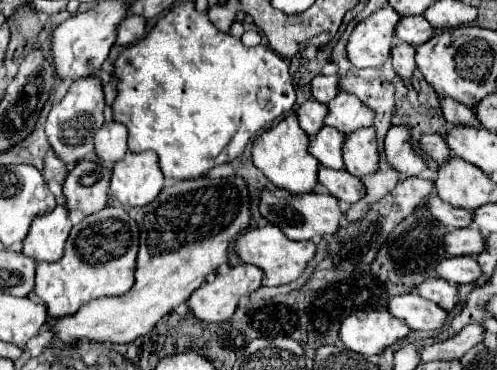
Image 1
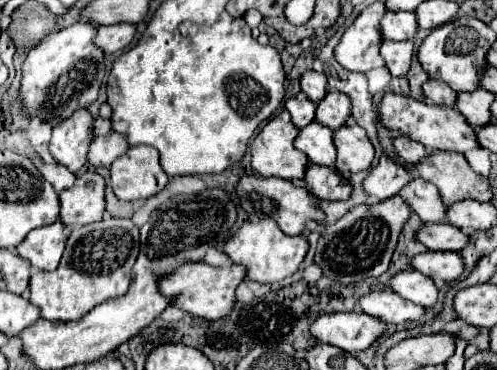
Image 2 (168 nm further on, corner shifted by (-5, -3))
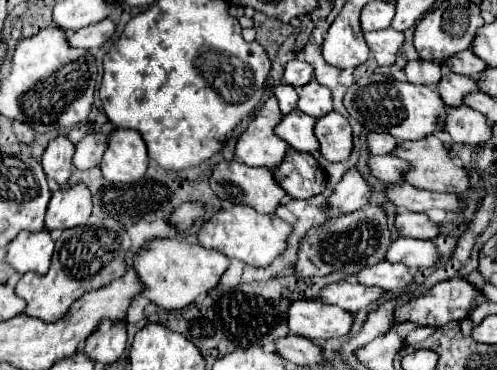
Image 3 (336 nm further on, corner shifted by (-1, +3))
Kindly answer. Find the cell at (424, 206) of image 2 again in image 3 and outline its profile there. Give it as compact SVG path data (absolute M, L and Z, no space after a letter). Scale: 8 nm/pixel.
M369 155L367 167L371 175L375 175L377 179L387 181L387 183L397 183L397 181L403 181L403 175L409 169L409 163L393 155L383 155L383 157Z

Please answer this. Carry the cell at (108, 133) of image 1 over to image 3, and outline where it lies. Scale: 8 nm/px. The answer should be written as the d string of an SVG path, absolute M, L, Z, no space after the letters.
M95 133L95 135L85 135L77 145L75 145L75 155L73 155L73 165L77 169L91 169L101 163L101 157L107 149L107 135L105 133Z

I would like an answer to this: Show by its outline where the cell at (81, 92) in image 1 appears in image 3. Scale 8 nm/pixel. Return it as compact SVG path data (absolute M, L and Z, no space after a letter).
M59 135L51 139L41 159L47 179L53 179L59 187L67 185L69 175L73 171L73 163L71 163L73 153L75 153L75 145L67 137Z

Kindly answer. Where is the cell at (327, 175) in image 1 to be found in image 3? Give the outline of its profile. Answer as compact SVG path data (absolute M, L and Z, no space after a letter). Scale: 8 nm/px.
M287 149L285 161L273 169L273 177L293 199L309 199L325 189L325 173L307 153Z

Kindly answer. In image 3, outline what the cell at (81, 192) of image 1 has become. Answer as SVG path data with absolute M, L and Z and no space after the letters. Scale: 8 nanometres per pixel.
M79 183L69 191L55 191L45 217L45 231L65 231L87 223L91 215L91 193Z

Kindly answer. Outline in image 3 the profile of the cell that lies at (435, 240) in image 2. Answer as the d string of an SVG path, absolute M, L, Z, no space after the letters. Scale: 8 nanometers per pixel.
M403 211L395 217L395 229L401 237L413 239L433 239L437 235L437 225L425 213Z

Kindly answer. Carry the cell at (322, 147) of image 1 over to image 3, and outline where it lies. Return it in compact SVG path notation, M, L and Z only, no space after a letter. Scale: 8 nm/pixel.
M295 109L293 113L285 115L275 125L275 131L295 151L305 151L305 153L311 153L311 155L317 157L319 155L319 143L317 143L317 137L313 133L313 125L315 125L313 117Z

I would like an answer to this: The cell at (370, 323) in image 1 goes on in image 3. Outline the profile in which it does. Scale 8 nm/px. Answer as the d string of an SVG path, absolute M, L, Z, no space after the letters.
M297 299L287 311L289 331L309 341L325 341L331 337L343 337L353 325L349 311L335 305L325 305L313 299Z

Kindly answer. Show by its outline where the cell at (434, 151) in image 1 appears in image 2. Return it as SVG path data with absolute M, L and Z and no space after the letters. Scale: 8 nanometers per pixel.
M405 135L395 139L395 149L399 151L401 161L407 161L407 163L413 163L413 165L419 163L425 155L431 155L431 151L425 145L421 145L421 143L405 137Z

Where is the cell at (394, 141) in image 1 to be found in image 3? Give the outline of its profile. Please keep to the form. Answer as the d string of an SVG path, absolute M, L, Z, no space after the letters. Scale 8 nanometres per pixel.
M351 169L343 175L343 179L337 183L335 191L327 199L329 215L353 213L367 205L369 195L371 195L369 185L363 181L363 177L359 175L357 169Z

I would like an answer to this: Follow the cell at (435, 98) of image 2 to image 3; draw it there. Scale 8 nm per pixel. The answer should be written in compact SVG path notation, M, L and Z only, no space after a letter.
M425 59L407 61L403 67L403 73L405 73L407 81L419 83L419 85L437 85L441 79L441 67L433 61L425 61Z

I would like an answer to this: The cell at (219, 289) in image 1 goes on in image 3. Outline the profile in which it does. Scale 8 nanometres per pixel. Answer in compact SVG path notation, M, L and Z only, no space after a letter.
M155 239L143 243L131 255L131 267L143 283L143 295L163 309L183 309L199 295L217 287L219 277L229 267L229 259L213 249L201 245L189 245L179 239Z

